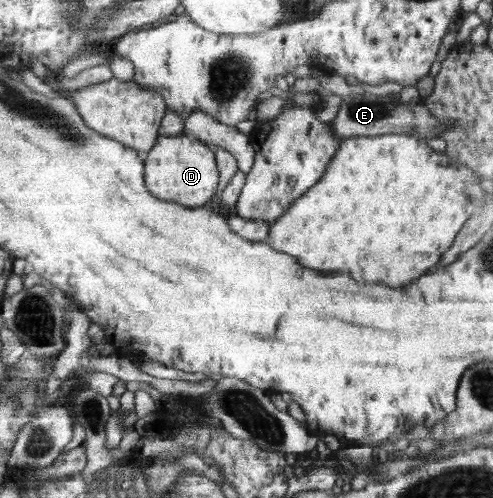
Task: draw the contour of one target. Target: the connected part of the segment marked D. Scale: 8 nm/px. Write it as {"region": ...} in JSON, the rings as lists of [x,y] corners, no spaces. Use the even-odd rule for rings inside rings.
{"region":[[[189,134],[177,137],[159,137],[154,148],[145,158],[145,178],[147,187],[156,198],[168,202],[178,202],[190,208],[208,206],[216,194],[220,172],[216,166],[216,154],[206,143]]]}

